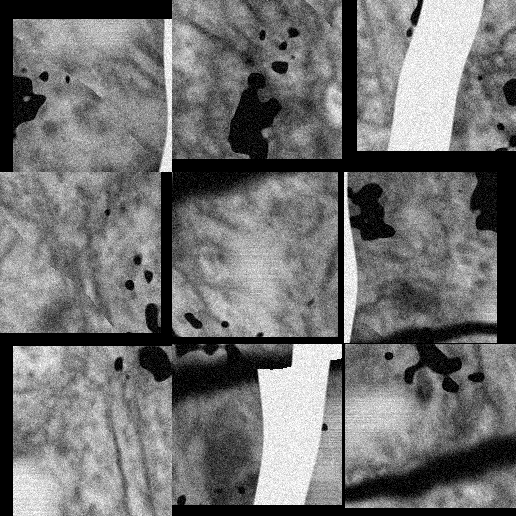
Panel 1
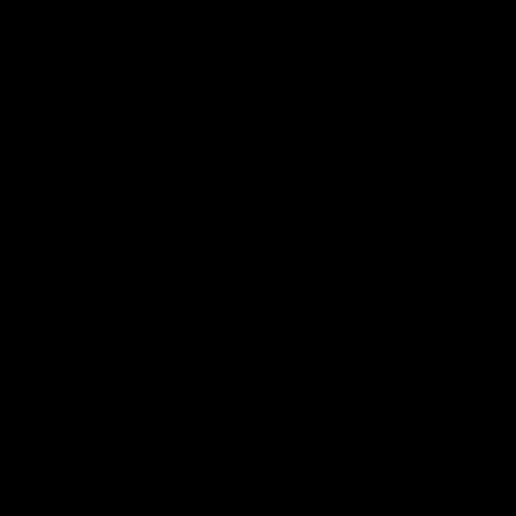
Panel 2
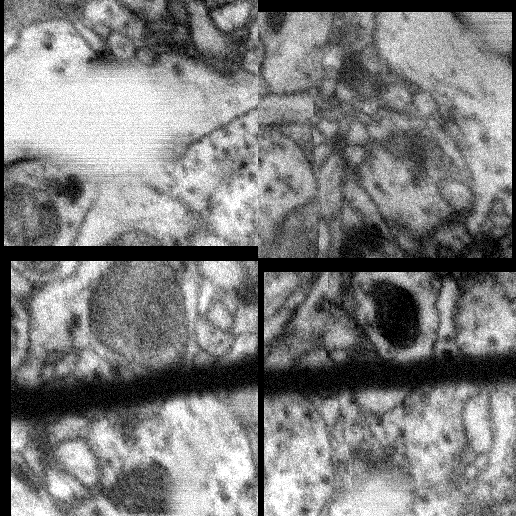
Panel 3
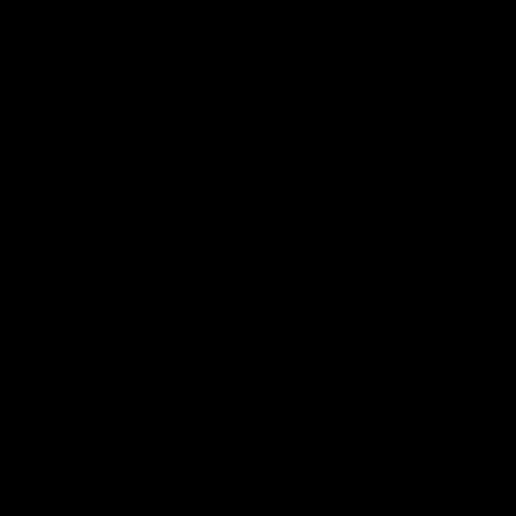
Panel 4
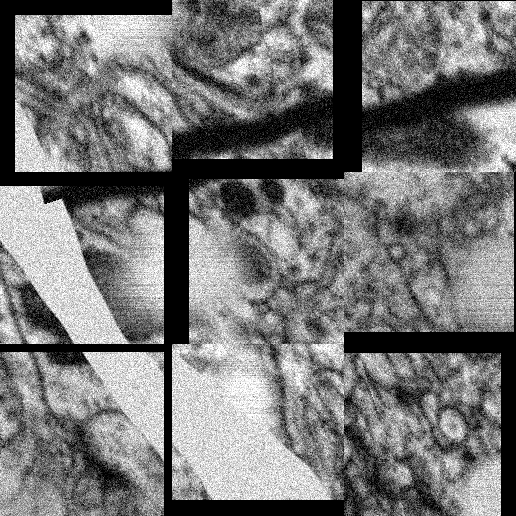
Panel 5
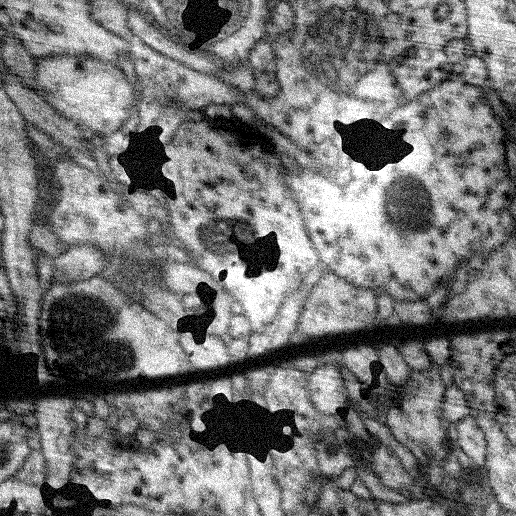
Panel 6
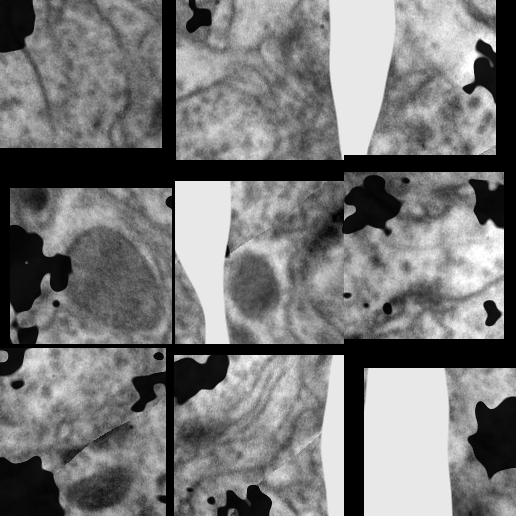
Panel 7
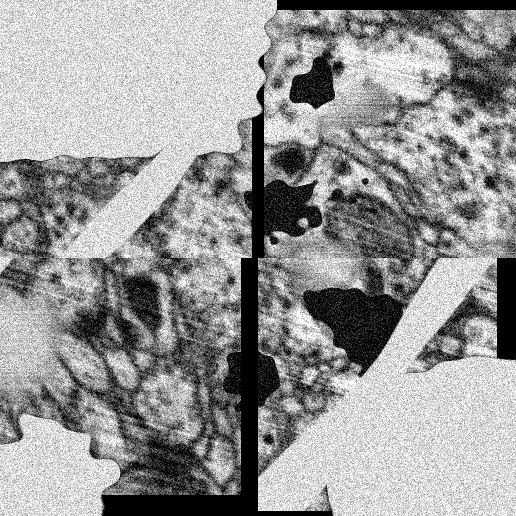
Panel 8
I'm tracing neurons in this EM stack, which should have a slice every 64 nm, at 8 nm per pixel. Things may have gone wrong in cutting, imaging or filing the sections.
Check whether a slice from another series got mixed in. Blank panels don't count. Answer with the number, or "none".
none

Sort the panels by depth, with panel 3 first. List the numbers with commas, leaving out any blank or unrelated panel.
3, 7, 8, 1, 6, 5

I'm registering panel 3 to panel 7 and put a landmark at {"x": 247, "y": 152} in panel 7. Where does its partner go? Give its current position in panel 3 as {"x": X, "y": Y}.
{"x": 288, "y": 196}

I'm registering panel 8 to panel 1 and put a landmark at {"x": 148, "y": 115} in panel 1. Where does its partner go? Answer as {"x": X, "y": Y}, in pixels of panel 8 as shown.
{"x": 396, "y": 66}

